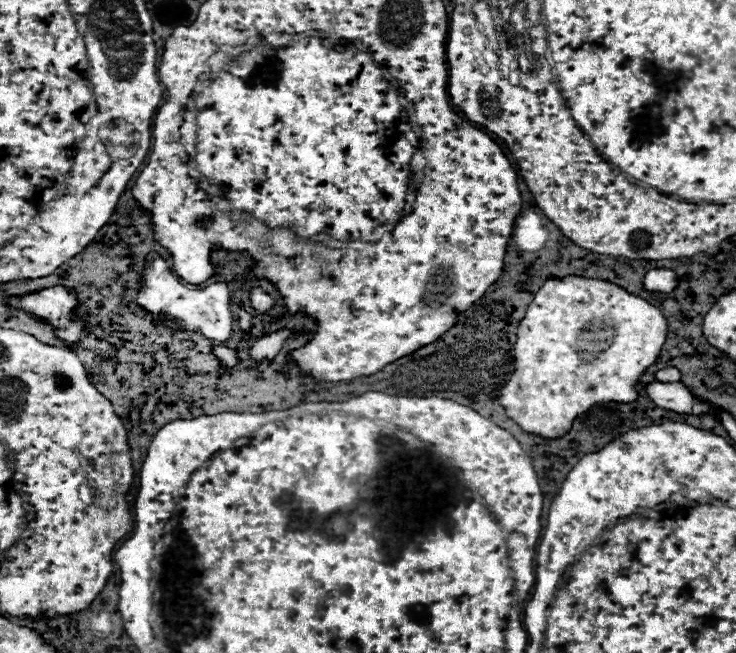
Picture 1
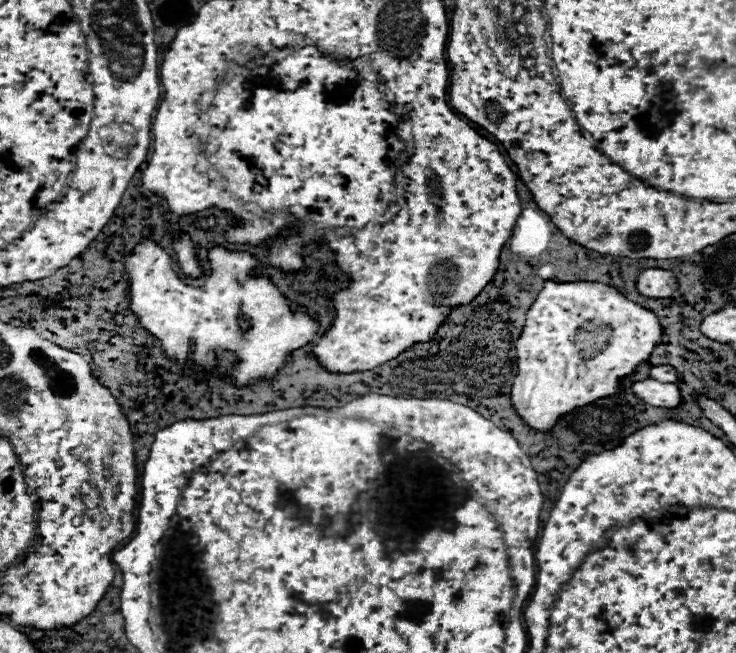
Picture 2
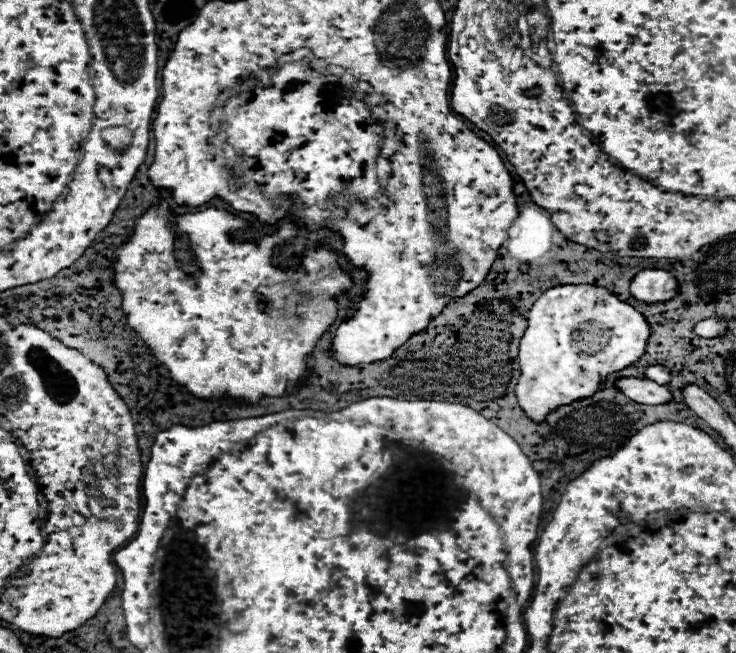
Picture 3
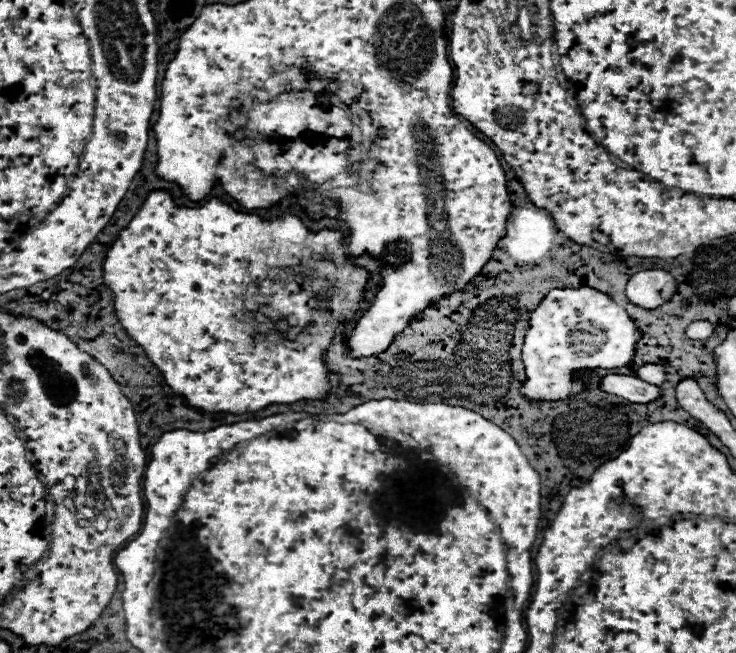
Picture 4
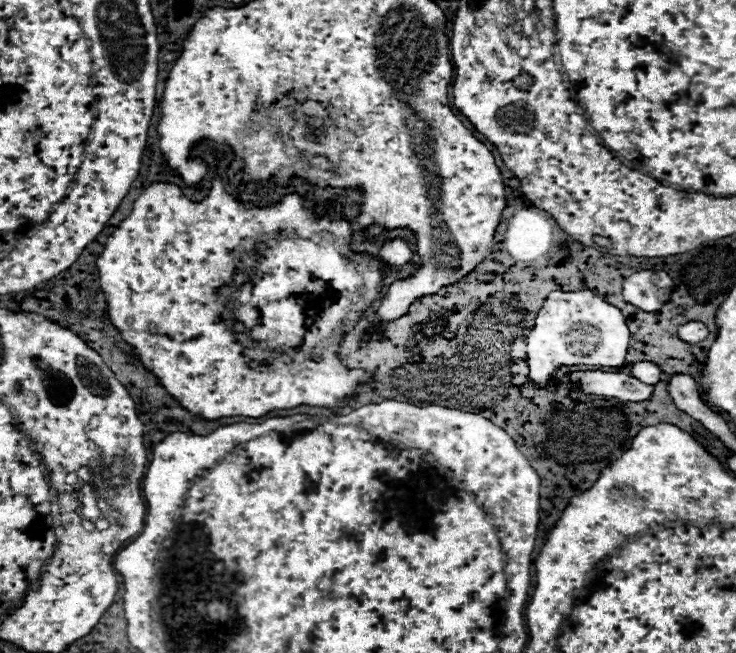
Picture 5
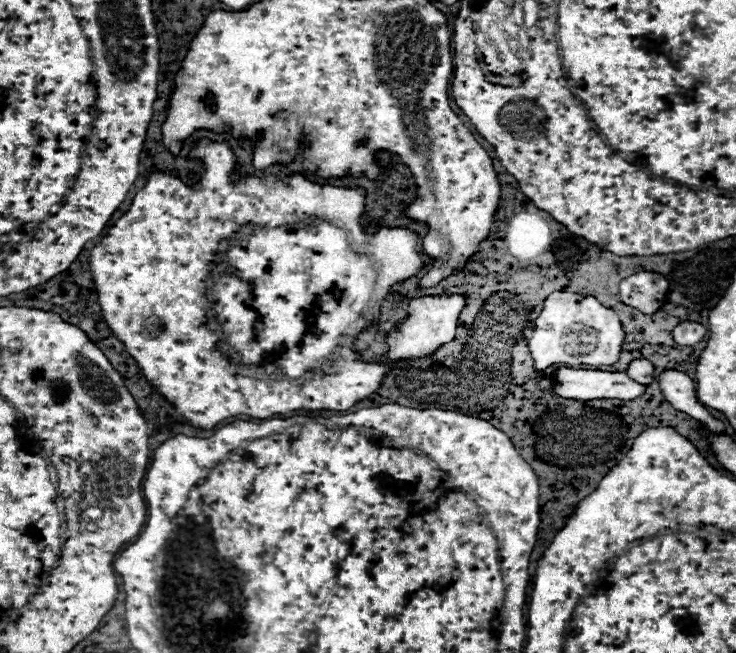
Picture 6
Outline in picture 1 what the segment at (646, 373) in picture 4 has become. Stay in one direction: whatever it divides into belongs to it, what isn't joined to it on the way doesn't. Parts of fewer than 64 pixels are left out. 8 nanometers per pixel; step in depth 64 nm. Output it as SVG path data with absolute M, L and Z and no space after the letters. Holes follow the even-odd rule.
M662 368L654 376L660 382L678 382L680 380L680 370L676 370L676 368Z

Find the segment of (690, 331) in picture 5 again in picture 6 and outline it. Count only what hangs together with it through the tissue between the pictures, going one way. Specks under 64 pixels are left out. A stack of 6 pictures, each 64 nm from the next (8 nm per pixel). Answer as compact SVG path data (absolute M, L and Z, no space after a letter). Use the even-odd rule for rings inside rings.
M680 322L672 330L672 338L680 346L692 346L692 344L700 342L704 336L706 336L706 328L698 322Z

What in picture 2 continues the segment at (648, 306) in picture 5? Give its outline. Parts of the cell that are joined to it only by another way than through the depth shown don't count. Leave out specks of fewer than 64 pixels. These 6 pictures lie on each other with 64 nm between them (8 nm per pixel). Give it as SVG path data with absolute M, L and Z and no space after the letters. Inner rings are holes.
M648 268L636 280L636 290L648 298L670 298L678 288L678 282L670 270Z

